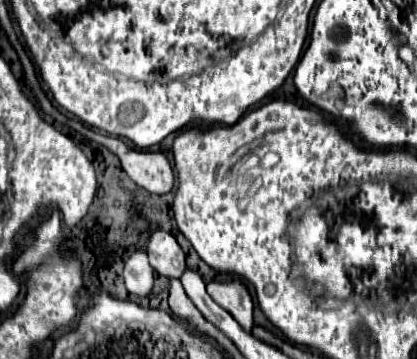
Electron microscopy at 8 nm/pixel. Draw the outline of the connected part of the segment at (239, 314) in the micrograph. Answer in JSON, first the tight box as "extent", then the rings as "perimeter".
{"extent":[208,280,252,332],"perimeter":[[[240,280],[210,282],[208,294],[216,304],[228,310],[246,332],[252,330],[252,298]]]}

